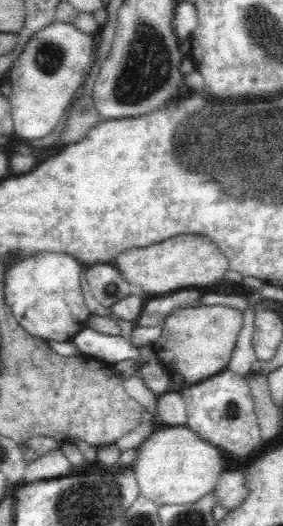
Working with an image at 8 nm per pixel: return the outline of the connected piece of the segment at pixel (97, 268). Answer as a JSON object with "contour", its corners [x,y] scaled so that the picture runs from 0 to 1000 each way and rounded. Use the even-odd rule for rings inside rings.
{"contour":[[[343,498],[304,506],[300,529],[336,570],[389,586],[428,565],[463,561],[463,542],[396,498]]]}

